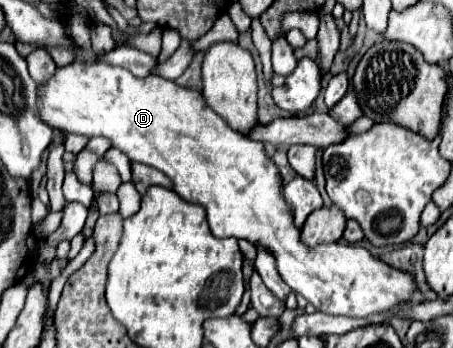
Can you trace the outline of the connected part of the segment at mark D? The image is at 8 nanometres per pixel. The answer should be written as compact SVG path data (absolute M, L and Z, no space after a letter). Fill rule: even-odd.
M72 62L56 70L56 74L38 88L38 114L40 118L62 132L104 136L114 148L122 150L132 162L148 164L164 172L172 182L174 190L188 202L202 204L206 208L210 230L216 238L248 238L254 246L264 246L276 256L276 266L284 282L302 294L316 310L332 316L354 314L354 318L366 318L372 314L384 314L392 308L404 306L408 298L416 292L416 278L412 272L398 270L378 258L374 258L366 248L358 244L322 244L308 248L300 242L300 230L292 224L290 206L284 202L282 184L278 168L272 158L264 152L262 142L244 138L244 134L232 130L202 98L198 90L182 88L172 80L162 76L136 78L128 70L110 66L104 62Z

